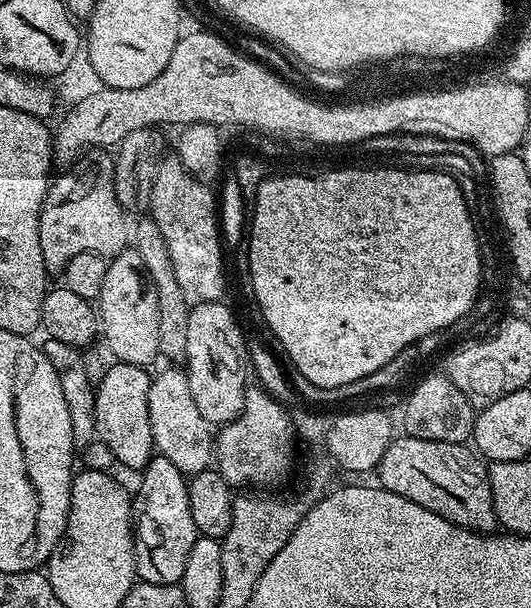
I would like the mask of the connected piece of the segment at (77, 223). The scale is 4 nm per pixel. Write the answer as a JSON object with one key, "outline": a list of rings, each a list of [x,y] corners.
{"outline":[[[100,147],[89,149],[61,173],[64,174],[49,184],[40,212],[42,259],[52,275],[63,274],[66,263],[70,263],[74,255],[93,253],[111,259],[130,241],[129,226],[128,229],[124,226],[126,213],[120,208],[114,191],[116,163],[111,152]]]}

